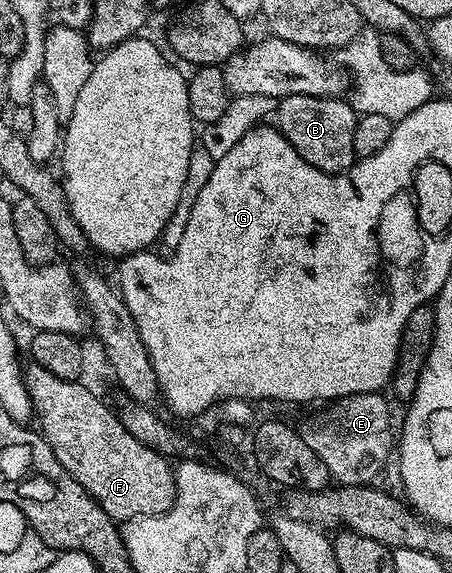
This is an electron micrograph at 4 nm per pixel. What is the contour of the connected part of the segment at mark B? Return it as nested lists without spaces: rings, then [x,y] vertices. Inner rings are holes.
[[[285,96],[278,99],[275,114],[279,117],[277,128],[297,148],[297,152],[313,168],[326,174],[340,174],[355,165],[353,128],[357,111],[350,101],[325,96]]]

